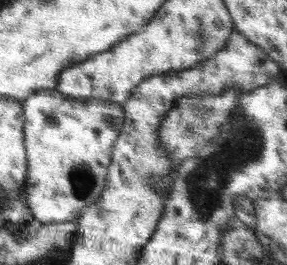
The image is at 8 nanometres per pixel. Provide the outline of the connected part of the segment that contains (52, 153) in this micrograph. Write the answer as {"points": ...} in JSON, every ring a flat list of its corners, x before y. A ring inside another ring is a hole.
{"points":[[44,90,31,93,27,99,21,102,22,114,24,116,23,140,25,145,25,154,27,157,27,172,26,176,26,192,23,194,27,209,32,213,36,223,62,223,71,221,80,216,80,213,86,209,91,208,92,205,100,198,108,178,108,167,111,164,112,148,120,135,120,128,124,121,123,108,121,104,100,100,98,98,78,99,73,97,64,96,56,90]]}

